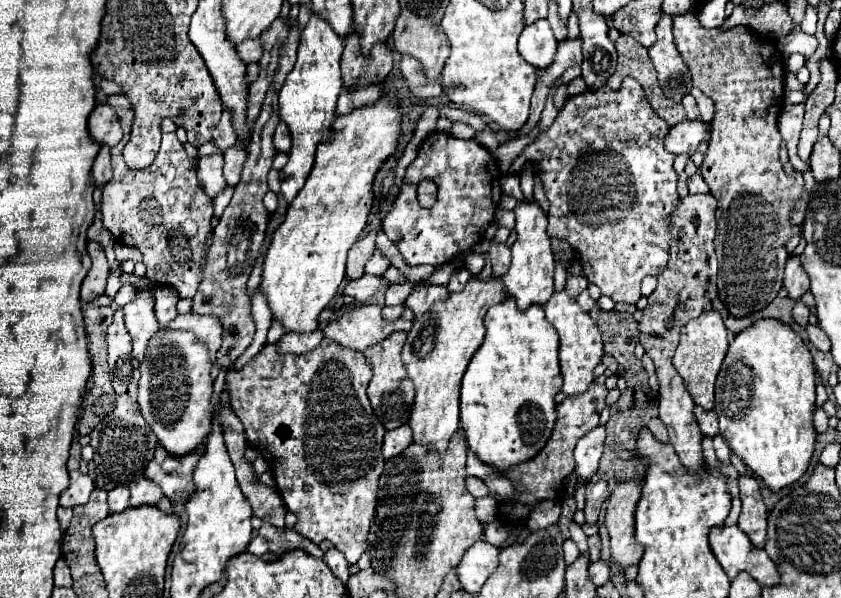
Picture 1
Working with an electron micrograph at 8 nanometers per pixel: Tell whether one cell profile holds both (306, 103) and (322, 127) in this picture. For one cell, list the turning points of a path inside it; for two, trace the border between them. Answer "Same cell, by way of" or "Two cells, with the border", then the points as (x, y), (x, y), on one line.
Same cell, by way of (305, 124)

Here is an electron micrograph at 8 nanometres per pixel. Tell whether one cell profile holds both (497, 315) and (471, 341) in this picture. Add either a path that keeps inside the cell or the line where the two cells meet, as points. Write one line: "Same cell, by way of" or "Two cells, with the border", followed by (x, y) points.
Two cells, with the border (460, 420), (462, 378), (476, 350), (483, 344), (486, 335), (484, 324), (486, 312), (492, 306), (500, 304), (500, 302), (509, 297)

